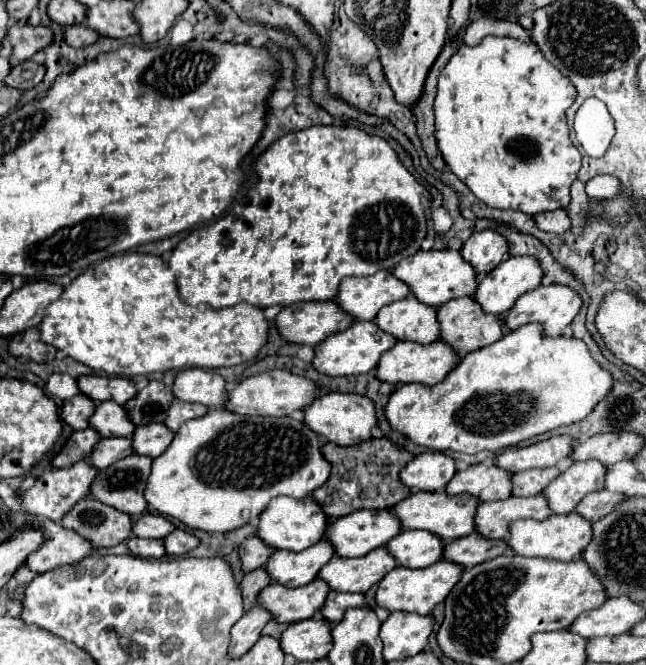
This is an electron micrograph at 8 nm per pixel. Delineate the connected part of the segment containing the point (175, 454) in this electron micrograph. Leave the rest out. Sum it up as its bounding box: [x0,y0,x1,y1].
[144,410,330,532]

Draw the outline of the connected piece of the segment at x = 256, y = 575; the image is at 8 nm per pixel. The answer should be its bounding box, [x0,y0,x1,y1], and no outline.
[240,570,272,608]

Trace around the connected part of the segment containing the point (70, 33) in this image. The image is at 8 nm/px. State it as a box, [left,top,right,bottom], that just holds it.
[66,24,100,48]

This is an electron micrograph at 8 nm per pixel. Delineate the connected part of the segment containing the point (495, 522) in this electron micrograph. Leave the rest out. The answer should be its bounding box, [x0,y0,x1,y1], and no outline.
[476,494,552,538]

